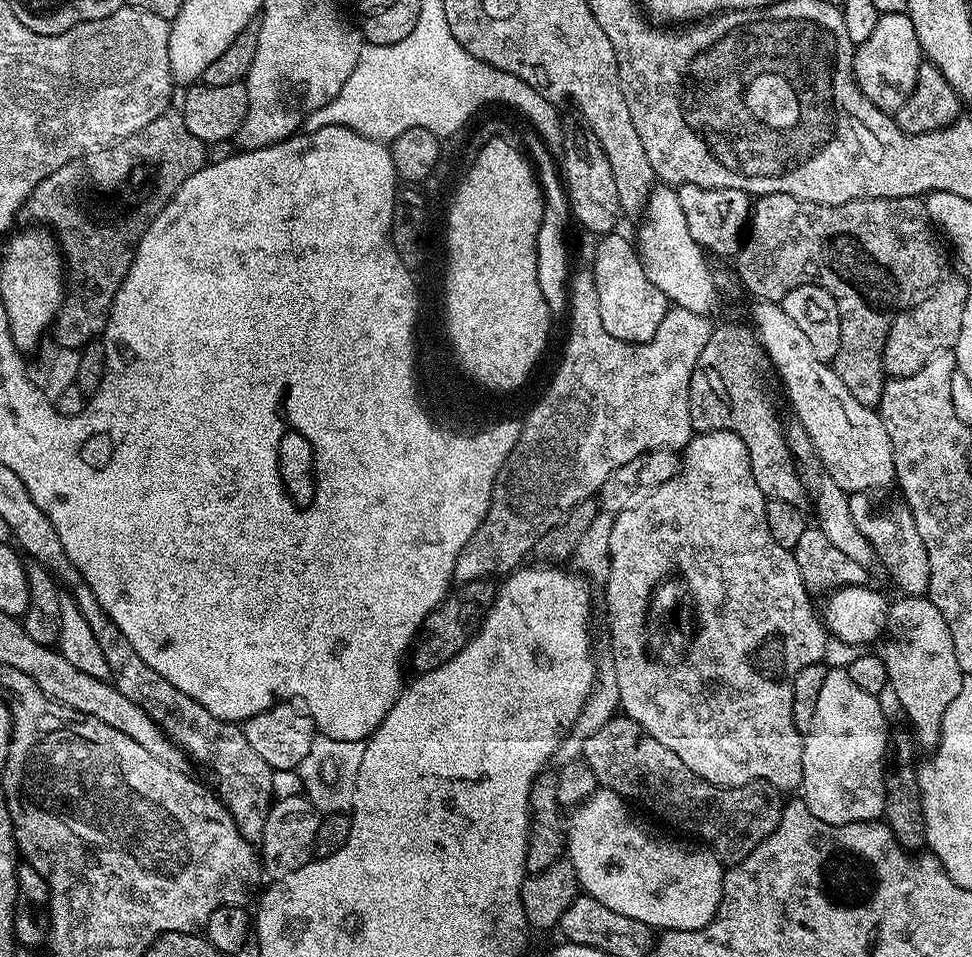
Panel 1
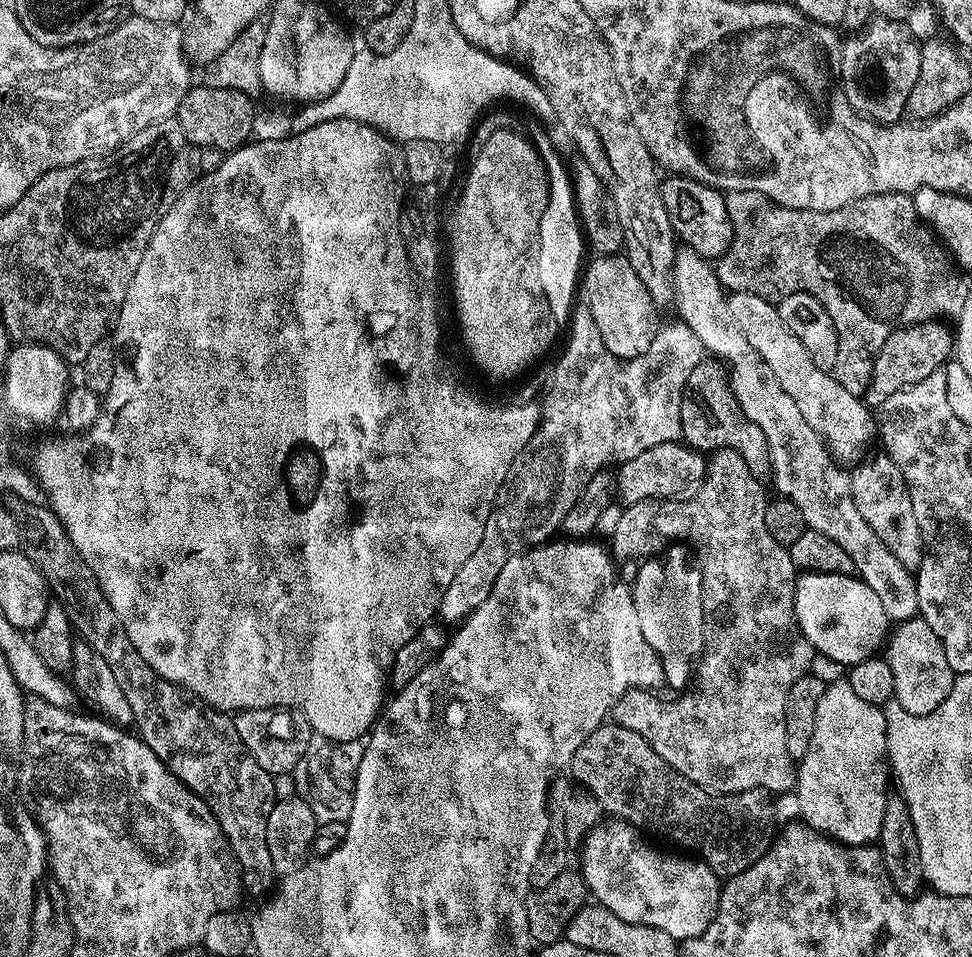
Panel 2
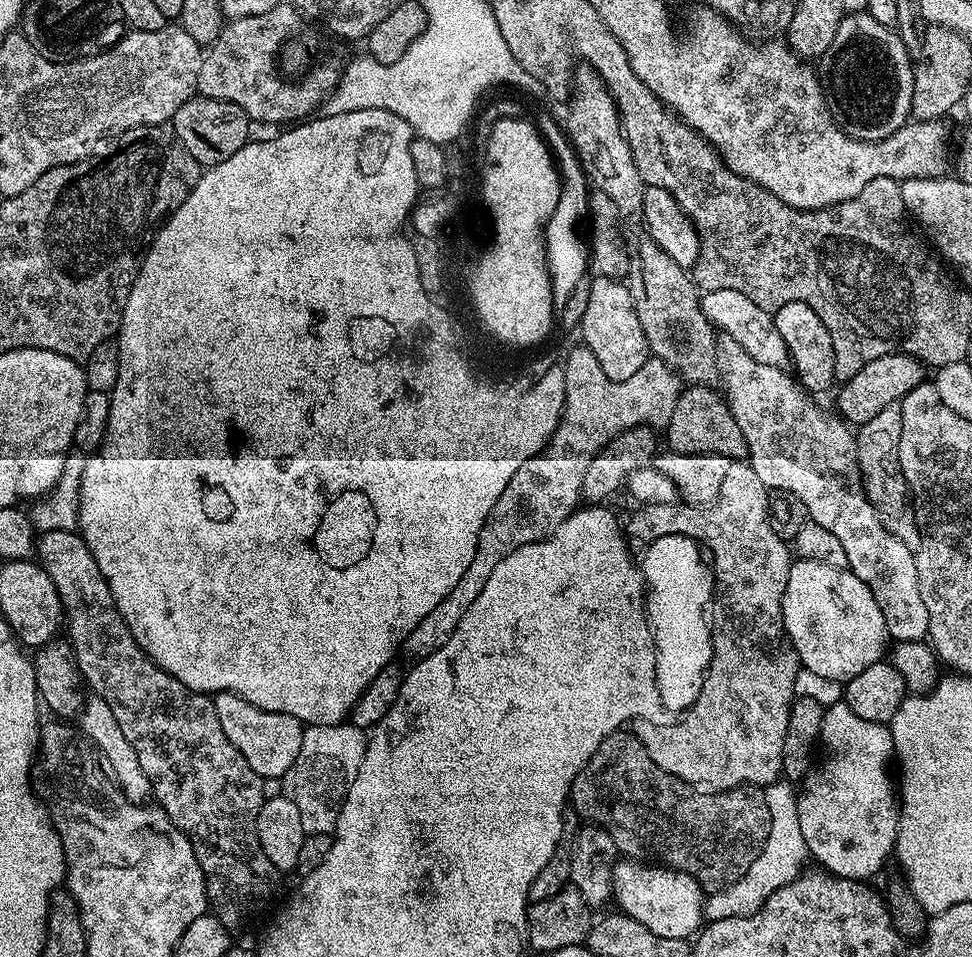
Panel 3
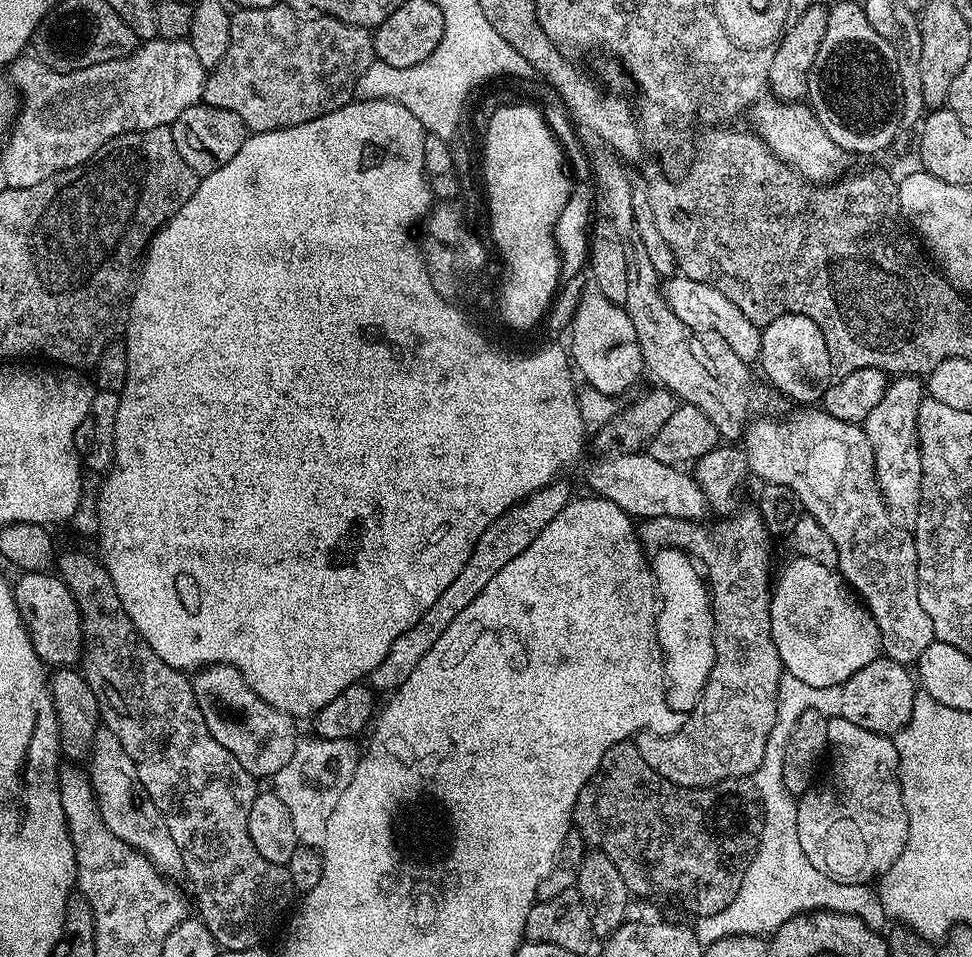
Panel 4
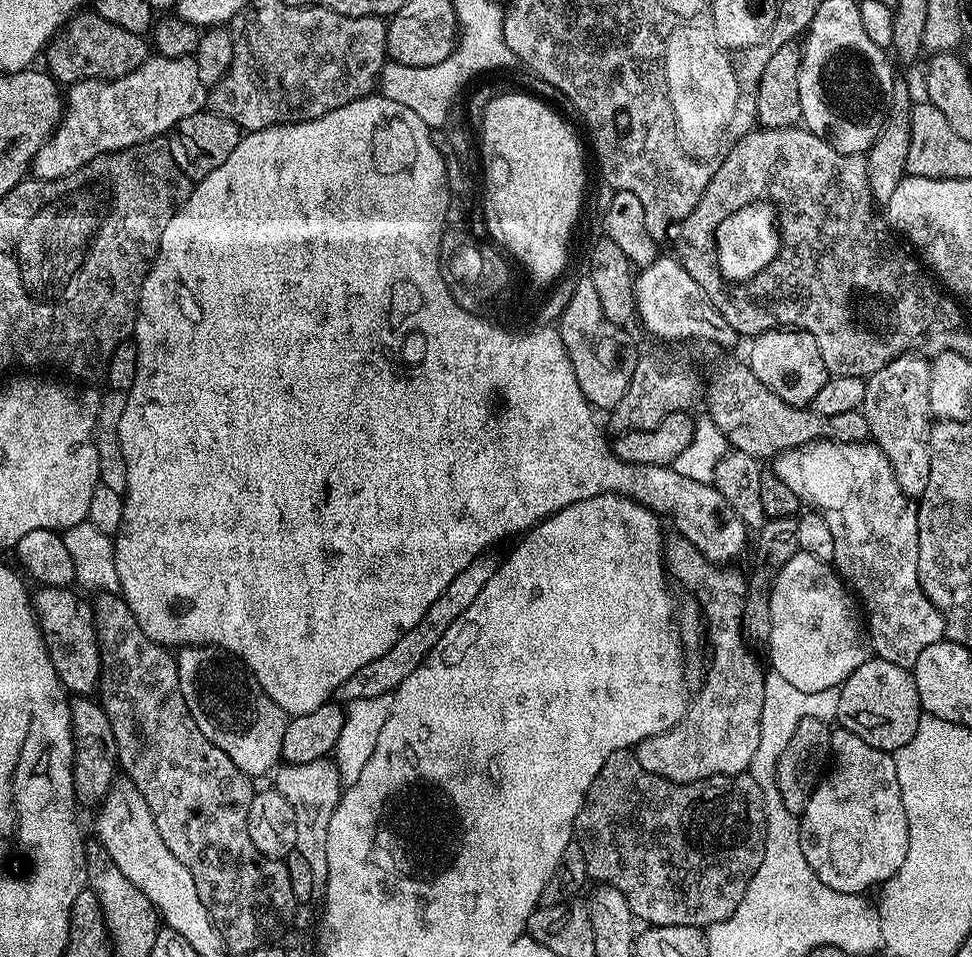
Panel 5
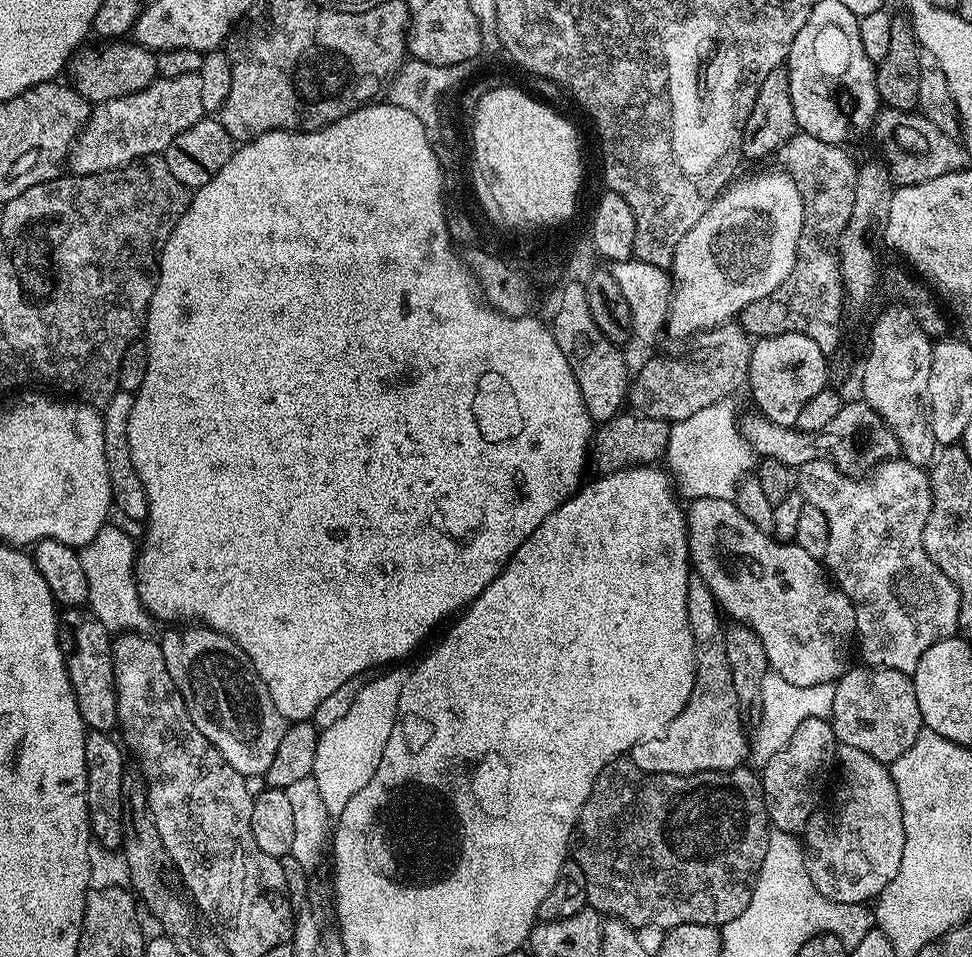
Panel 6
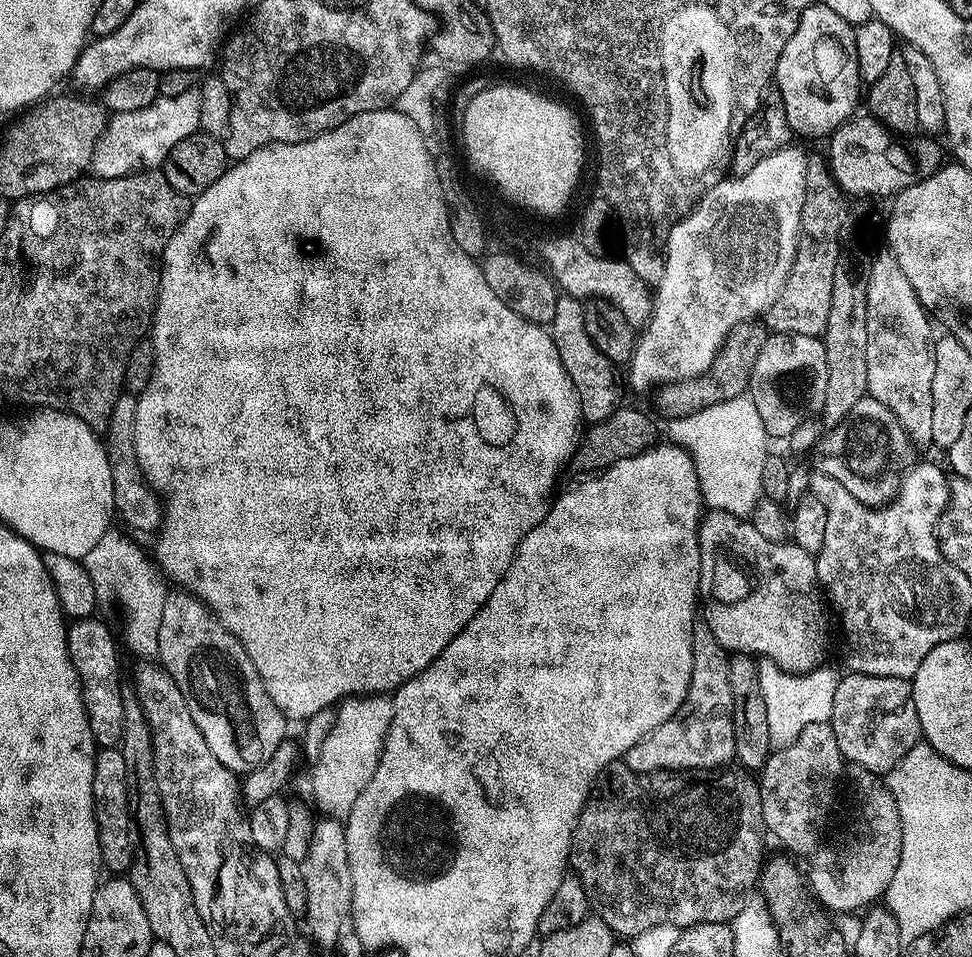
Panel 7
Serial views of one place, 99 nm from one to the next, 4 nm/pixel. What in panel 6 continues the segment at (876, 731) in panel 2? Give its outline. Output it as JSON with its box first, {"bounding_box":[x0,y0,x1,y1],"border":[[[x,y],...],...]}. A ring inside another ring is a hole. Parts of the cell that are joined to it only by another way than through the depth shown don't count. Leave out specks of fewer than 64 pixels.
{"bounding_box":[802,744,904,904],"border":[[[840,744],[836,749],[836,764],[838,776],[840,772],[841,778],[844,779],[840,784],[840,801],[836,804],[832,824],[828,824],[827,818],[820,810],[808,819],[808,826],[802,833],[804,864],[808,868],[810,882],[826,898],[843,904],[872,902],[894,878],[894,874],[898,874],[898,866],[902,866],[904,831],[898,790],[892,781],[889,765],[878,762],[878,758],[870,758],[870,754],[865,754],[854,746]]]}

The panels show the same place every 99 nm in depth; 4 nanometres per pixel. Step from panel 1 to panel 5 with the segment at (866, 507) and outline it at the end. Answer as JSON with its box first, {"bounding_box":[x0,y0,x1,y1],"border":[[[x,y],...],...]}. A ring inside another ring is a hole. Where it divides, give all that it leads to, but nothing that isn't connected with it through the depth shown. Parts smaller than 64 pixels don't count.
{"bounding_box":[862,354,930,498],"border":[[[919,354],[895,356],[886,362],[886,366],[882,366],[882,370],[867,377],[864,386],[862,411],[868,423],[869,435],[882,454],[886,454],[898,486],[909,498],[923,496],[926,482],[930,482],[928,365],[929,361]]]}

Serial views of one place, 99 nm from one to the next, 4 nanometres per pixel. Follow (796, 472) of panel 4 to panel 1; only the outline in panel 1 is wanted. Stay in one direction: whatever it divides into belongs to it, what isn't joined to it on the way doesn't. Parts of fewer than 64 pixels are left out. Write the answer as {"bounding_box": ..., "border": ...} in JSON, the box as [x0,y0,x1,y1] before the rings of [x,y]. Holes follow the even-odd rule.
{"bounding_box":[638,186,877,569],"border":[[[656,186],[648,195],[642,213],[644,221],[640,224],[640,240],[638,239],[638,251],[640,261],[644,264],[646,278],[666,294],[669,302],[676,308],[685,308],[691,312],[701,314],[712,314],[718,301],[718,289],[716,277],[713,269],[708,269],[708,264],[704,261],[706,257],[705,249],[701,248],[698,242],[694,242],[694,237],[690,235],[690,229],[686,226],[686,214],[682,214],[682,206],[678,203],[676,188],[672,186]],[[793,426],[792,429],[789,427],[786,441],[791,459],[798,462],[799,474],[803,477],[803,487],[812,491],[812,504],[816,507],[815,523],[824,531],[826,538],[830,538],[830,542],[834,542],[834,546],[842,550],[842,554],[847,554],[853,562],[858,562],[858,566],[871,569],[877,563],[876,552],[870,546],[870,542],[866,542],[862,530],[854,526],[854,518],[850,514],[848,505],[849,493],[836,485],[834,478],[830,478],[830,474],[824,470],[806,430],[799,426]]]}

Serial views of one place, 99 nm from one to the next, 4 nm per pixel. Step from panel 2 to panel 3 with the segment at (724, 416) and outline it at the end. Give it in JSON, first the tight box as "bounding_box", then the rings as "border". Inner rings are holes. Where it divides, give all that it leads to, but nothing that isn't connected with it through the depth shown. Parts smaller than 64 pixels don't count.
{"bounding_box":[666,384,748,460],"border":[[[707,384],[688,386],[681,391],[674,414],[670,414],[666,435],[667,447],[678,454],[718,454],[731,460],[745,459],[748,454],[745,436],[736,426],[725,399]]]}

